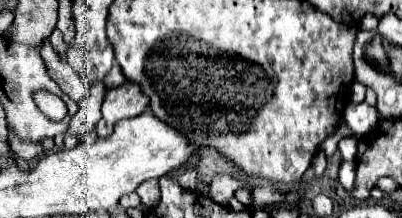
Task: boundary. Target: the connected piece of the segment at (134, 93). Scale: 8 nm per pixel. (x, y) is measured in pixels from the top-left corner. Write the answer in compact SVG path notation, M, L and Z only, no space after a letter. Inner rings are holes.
M123 82L117 88L109 88L103 98L101 106L101 120L97 122L97 134L99 136L111 136L115 122L123 118L133 118L143 114L143 110L149 106L149 98L141 92L141 88L135 82Z

